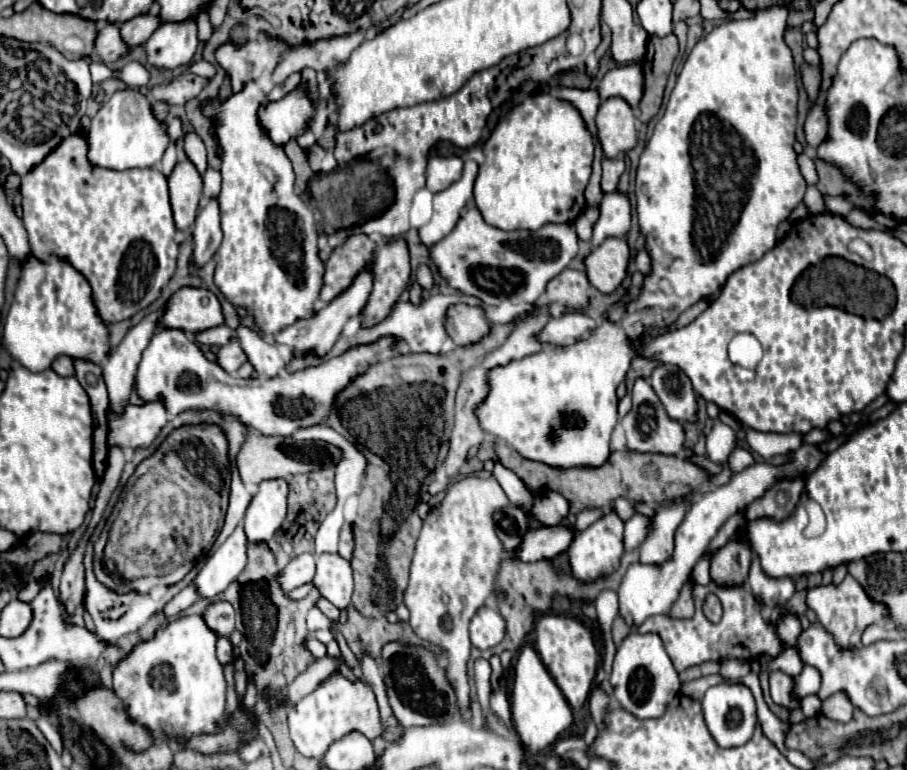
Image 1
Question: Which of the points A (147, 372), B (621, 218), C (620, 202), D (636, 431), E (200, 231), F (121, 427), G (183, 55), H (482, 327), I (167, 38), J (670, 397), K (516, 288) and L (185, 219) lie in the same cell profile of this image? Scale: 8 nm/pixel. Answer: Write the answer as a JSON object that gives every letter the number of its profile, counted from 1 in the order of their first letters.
{"A":1,"B":2,"C":2,"D":3,"E":4,"F":5,"G":6,"H":7,"I":6,"J":8,"K":9,"L":10}

